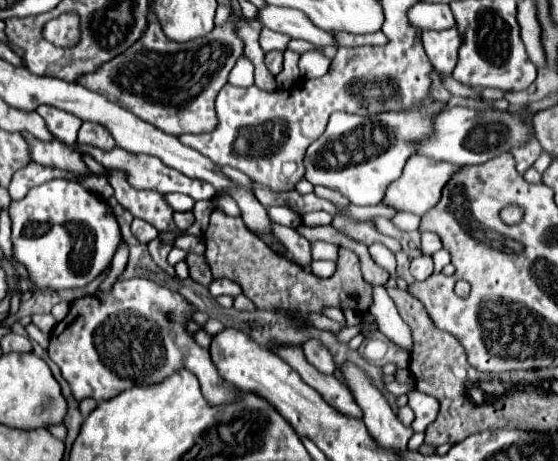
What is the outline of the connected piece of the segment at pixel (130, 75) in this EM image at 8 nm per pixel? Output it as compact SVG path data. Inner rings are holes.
M149 21L143 37L135 41L135 45L119 57L103 63L95 73L79 77L77 83L95 93L107 95L109 101L119 103L165 133L207 133L215 127L213 101L219 89L227 83L227 75L241 53L243 43L235 37L231 23L215 27L207 37L175 43L163 37L159 21Z

